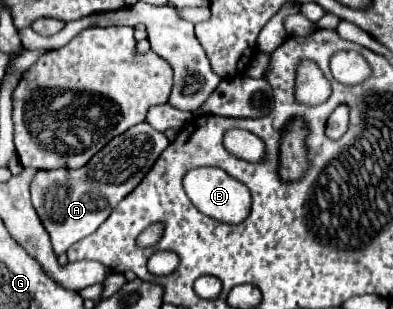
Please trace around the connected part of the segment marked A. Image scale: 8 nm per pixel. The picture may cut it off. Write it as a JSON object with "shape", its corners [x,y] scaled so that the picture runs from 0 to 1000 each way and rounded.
{"shape":[[[356,398],[290,443],[280,469],[270,469],[224,521],[224,534],[204,547],[97,553],[76,599],[81,663],[132,773],[137,819],[153,825],[193,780],[239,754],[270,715],[280,683],[366,579],[427,463],[433,456],[417,430],[402,430],[382,405]]]}

